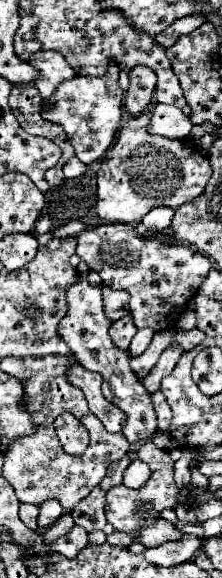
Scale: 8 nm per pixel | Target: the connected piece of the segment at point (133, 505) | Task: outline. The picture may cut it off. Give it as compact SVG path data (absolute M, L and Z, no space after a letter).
M151 441L143 443L143 447L139 449L137 457L141 461L145 461L153 475L151 479L147 481L147 485L143 489L127 489L125 485L119 485L119 487L111 487L111 491L107 491L107 499L105 499L105 515L107 515L107 521L117 529L117 531L123 531L123 533L133 533L133 531L143 531L143 529L149 529L151 527L151 535L141 535L137 541L149 545L149 547L159 547L167 541L175 541L181 537L181 531L165 521L165 519L159 519L159 513L169 507L173 509L173 505L177 503L177 495L179 495L179 489L173 481L173 459L169 457L167 451L163 449L157 449Z

